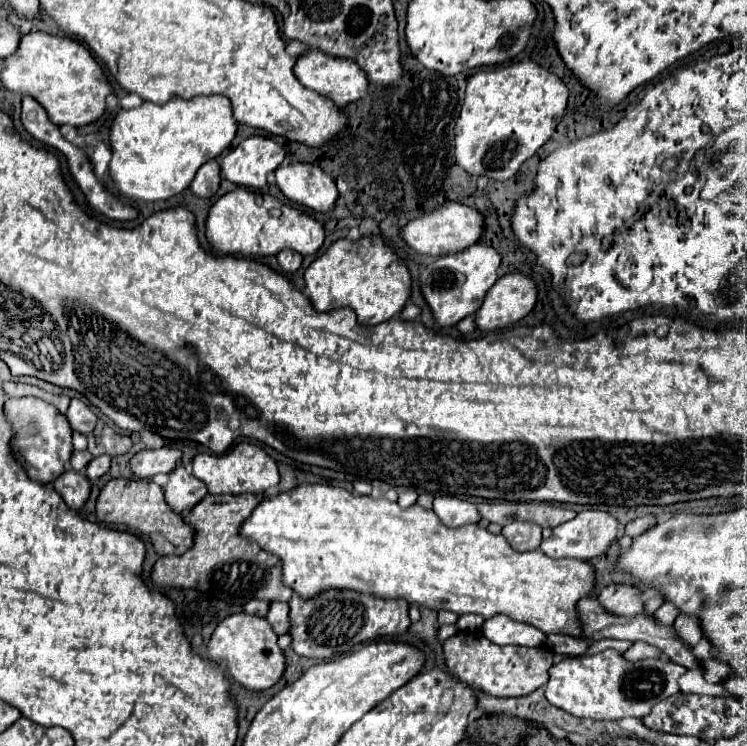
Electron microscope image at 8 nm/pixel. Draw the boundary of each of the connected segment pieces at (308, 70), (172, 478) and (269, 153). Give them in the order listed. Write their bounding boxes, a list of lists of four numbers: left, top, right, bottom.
[[295,51,369,107],[165,465,207,513],[221,137,285,189]]

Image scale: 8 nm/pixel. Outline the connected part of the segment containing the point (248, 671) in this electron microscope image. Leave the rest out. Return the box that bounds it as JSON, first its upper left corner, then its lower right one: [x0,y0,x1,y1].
[209,613,285,691]

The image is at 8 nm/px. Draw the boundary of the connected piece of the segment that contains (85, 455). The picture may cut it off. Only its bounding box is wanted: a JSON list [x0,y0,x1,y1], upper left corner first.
[71,451,93,471]

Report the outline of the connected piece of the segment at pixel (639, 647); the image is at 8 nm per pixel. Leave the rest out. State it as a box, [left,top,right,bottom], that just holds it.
[623,643,661,661]

